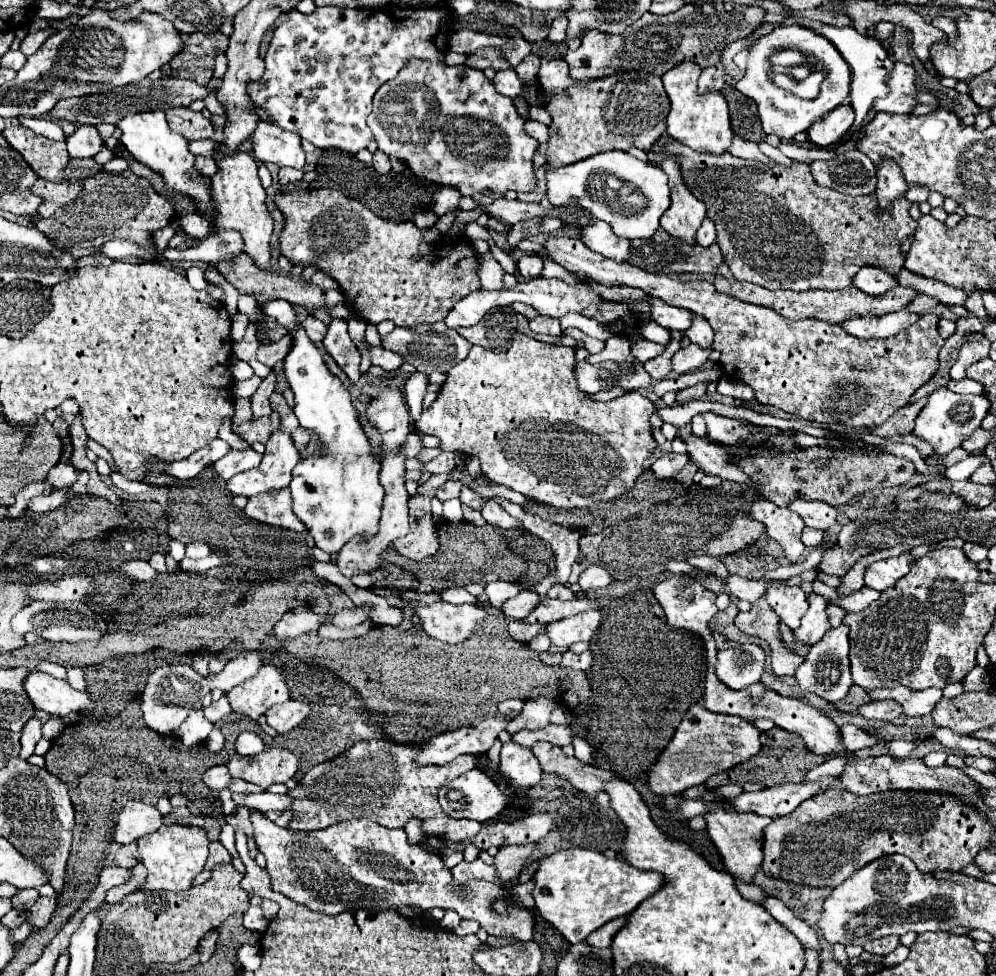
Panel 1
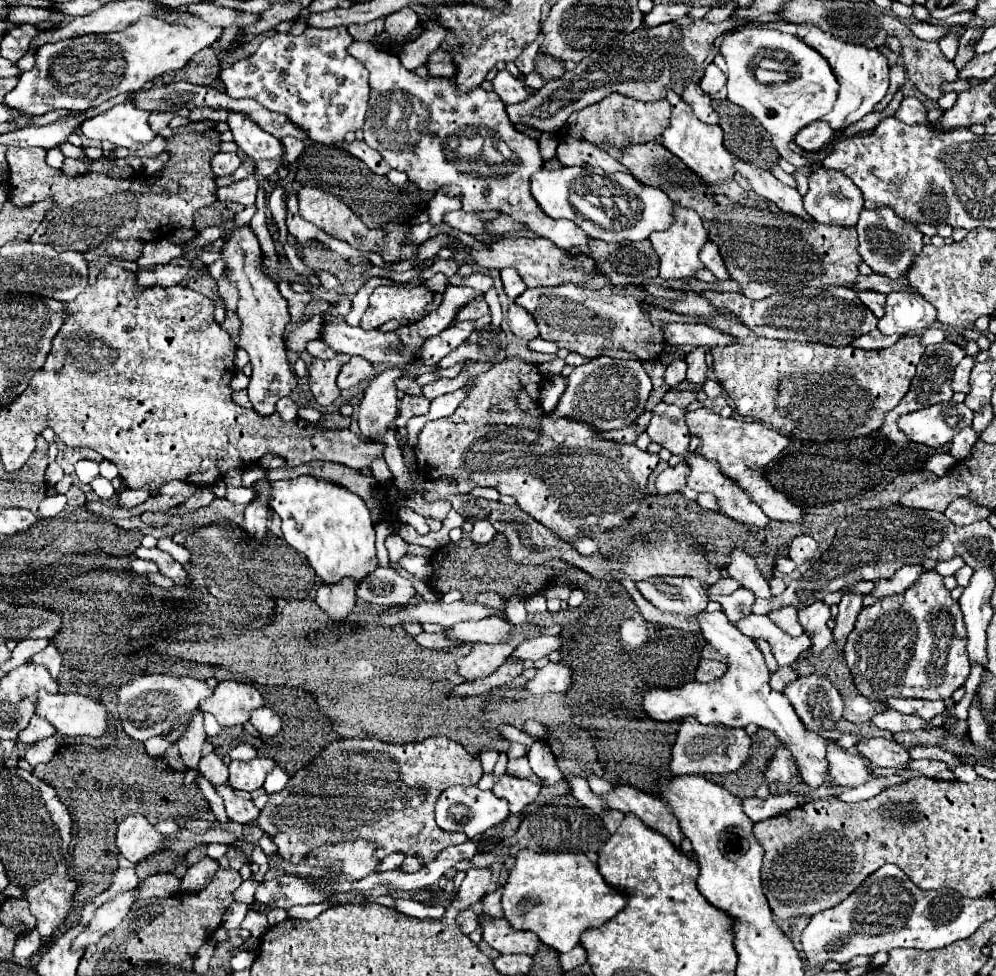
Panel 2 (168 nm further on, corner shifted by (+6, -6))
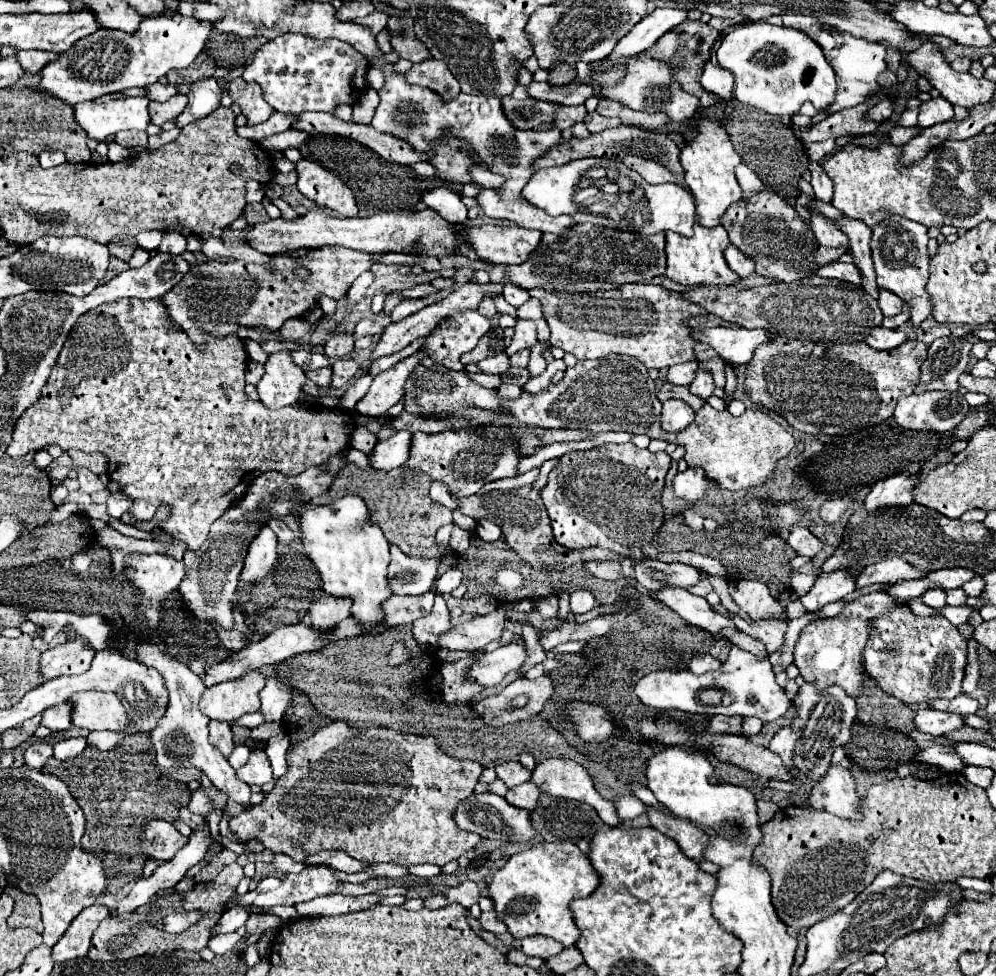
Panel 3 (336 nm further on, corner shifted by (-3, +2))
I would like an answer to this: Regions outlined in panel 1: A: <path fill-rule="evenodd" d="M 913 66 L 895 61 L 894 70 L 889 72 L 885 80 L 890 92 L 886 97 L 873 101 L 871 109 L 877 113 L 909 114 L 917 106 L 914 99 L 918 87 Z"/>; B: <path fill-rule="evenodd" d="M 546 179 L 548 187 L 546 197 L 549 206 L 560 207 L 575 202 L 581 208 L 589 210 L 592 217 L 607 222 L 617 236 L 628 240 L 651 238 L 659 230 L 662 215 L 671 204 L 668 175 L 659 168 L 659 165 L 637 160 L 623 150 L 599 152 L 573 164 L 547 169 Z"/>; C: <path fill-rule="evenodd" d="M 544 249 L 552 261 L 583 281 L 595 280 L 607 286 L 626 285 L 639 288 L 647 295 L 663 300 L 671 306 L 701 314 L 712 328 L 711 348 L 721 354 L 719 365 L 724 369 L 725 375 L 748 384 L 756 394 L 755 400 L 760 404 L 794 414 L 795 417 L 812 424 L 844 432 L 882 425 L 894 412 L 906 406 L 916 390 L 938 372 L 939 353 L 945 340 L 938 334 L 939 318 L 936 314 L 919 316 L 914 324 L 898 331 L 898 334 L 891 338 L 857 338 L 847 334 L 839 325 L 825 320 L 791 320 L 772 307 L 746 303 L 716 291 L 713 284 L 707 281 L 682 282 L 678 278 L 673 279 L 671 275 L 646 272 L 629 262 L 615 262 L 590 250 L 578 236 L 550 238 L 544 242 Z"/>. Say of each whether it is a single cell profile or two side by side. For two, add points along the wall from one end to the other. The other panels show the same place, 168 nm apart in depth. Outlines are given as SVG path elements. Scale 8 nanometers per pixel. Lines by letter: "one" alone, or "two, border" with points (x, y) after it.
A: one
B: one
C: one

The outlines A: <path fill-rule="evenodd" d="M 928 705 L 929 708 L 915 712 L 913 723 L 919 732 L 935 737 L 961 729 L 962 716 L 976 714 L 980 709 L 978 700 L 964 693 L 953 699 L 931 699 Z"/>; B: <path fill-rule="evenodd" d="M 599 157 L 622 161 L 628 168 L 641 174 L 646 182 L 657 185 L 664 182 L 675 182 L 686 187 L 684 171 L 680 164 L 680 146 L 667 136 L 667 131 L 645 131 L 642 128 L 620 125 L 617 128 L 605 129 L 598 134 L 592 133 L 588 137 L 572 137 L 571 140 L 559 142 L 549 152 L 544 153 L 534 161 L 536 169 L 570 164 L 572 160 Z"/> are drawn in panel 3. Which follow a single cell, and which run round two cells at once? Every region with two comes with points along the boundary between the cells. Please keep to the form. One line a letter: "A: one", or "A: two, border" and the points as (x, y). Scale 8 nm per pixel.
A: two, border (929, 708), (932, 707), (957, 713), (961, 717)
B: two, border (622, 160), (628, 153), (652, 159), (662, 164), (675, 178), (675, 181)

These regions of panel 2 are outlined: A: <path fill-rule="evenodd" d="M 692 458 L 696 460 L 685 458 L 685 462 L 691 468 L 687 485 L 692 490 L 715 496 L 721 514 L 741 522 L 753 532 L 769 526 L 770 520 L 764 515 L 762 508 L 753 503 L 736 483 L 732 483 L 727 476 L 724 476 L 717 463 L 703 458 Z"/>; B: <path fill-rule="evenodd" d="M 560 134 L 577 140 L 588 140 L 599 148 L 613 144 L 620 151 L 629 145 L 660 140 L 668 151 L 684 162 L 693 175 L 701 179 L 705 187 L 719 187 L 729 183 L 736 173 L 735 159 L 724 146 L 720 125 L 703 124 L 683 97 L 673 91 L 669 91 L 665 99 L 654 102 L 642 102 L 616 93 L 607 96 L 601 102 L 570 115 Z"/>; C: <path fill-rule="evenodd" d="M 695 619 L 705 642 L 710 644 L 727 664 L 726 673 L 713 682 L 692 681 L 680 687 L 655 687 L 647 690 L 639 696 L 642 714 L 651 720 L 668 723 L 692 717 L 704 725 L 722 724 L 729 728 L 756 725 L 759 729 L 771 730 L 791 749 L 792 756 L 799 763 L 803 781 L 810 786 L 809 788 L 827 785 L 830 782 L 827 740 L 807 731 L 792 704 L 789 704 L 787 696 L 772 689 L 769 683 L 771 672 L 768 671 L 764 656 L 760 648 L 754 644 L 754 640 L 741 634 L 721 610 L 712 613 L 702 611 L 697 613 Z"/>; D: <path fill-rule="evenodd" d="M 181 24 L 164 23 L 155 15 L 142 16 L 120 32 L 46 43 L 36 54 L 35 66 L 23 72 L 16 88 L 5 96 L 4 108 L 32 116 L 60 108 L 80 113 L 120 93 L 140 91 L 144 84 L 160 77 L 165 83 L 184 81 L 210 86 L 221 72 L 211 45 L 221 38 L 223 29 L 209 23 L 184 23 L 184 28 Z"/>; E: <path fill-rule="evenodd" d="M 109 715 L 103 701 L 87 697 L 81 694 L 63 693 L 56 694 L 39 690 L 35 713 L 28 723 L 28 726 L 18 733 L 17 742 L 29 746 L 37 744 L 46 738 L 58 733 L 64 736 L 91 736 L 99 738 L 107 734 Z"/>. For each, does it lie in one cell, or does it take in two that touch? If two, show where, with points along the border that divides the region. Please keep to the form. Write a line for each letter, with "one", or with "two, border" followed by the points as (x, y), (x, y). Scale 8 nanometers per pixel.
A: one
B: two, border (664, 99), (669, 103), (670, 114), (668, 126), (660, 135), (660, 139)
C: one
D: two, border (210, 47), (203, 47), (182, 67), (168, 72), (163, 77)
E: two, border (34, 713), (46, 719), (57, 731)

